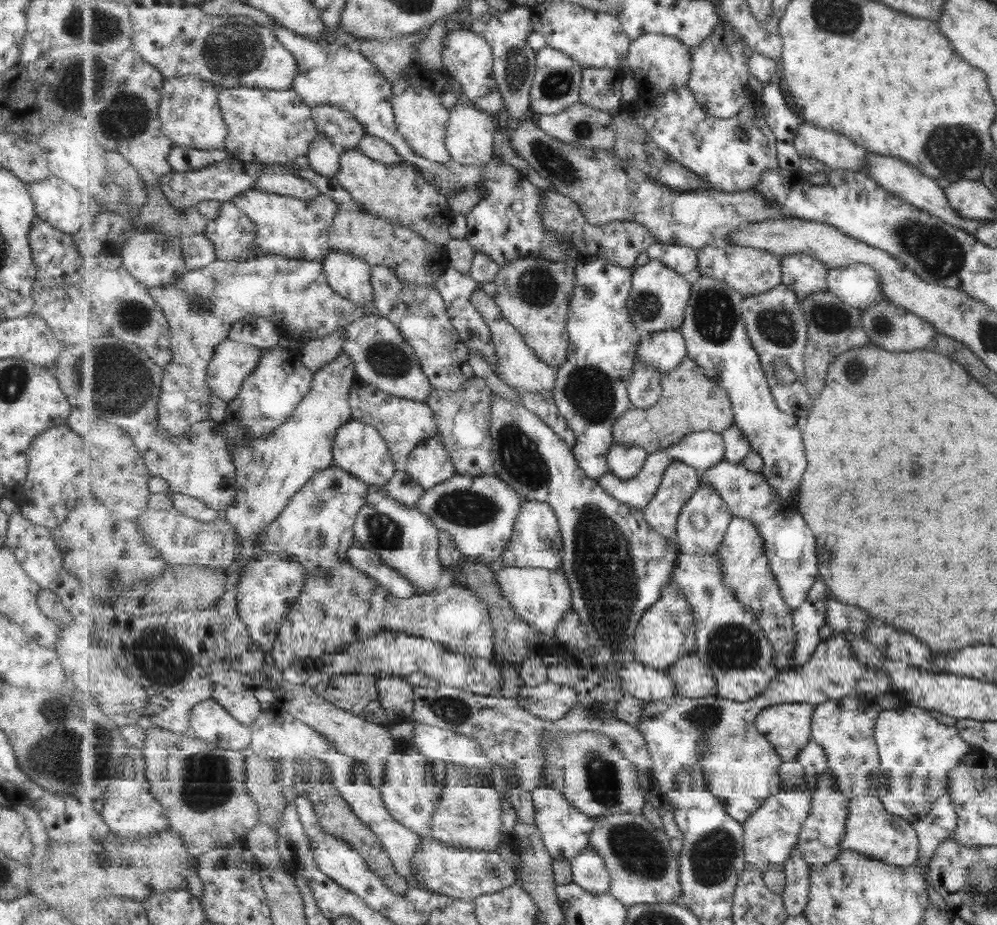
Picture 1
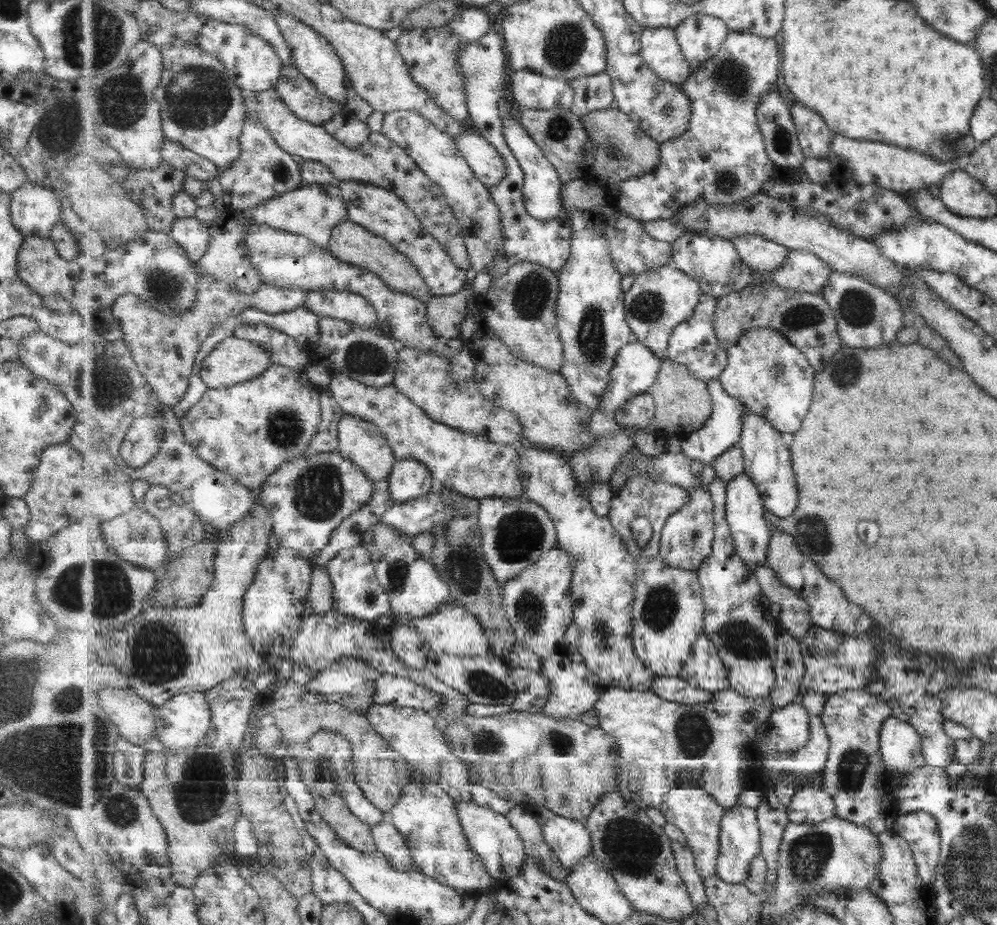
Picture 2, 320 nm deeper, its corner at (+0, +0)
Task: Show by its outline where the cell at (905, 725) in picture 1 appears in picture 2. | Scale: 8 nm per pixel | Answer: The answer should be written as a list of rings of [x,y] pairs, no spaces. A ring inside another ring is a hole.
[[[889,716],[879,730],[879,751],[884,766],[896,776],[905,776],[911,770],[925,766],[921,754],[921,740],[916,728]]]

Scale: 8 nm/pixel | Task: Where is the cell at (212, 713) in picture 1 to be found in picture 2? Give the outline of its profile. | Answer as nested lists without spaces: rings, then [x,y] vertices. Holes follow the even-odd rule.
[[[204,692],[177,694],[165,706],[154,708],[156,734],[167,748],[189,748],[197,746],[213,726],[213,711]]]

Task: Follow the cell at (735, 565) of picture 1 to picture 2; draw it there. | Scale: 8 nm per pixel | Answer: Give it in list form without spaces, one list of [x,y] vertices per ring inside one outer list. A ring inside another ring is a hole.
[[[739,473],[727,483],[726,519],[732,530],[737,554],[755,572],[759,567],[766,565],[768,559],[771,530],[763,516],[766,510],[765,502],[761,491],[747,473]]]

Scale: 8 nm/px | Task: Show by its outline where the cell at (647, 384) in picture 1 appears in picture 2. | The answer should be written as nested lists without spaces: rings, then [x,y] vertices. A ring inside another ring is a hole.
[[[649,392],[639,393],[630,398],[614,416],[623,427],[637,429],[648,427],[655,417],[656,399]]]

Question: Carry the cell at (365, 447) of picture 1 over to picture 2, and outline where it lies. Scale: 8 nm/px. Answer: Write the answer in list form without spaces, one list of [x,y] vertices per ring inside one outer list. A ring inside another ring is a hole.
[[[347,413],[341,417],[338,429],[341,437],[338,451],[356,462],[373,482],[387,481],[397,458],[381,429],[374,422]]]

